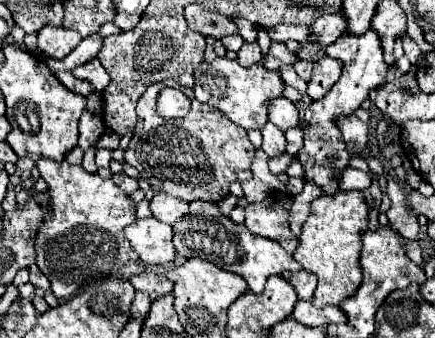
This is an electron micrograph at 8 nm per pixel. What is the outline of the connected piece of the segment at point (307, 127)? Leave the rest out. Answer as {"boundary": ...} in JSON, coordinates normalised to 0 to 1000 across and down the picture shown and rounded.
{"boundary":[[[841,98],[841,104],[786,104],[759,133],[726,127],[754,169],[772,169],[786,180],[786,222],[777,246],[731,299],[717,299],[694,340],[690,382],[699,393],[699,429],[685,447],[685,476],[699,494],[699,530],[722,536],[731,553],[740,553],[740,571],[763,571],[777,559],[777,530],[786,506],[805,488],[805,447],[791,429],[786,393],[777,382],[777,352],[791,340],[814,334],[837,293],[846,293],[846,275],[855,257],[874,257],[887,246],[892,222],[892,192],[883,186],[878,169],[878,133],[869,121],[864,98]]]}

